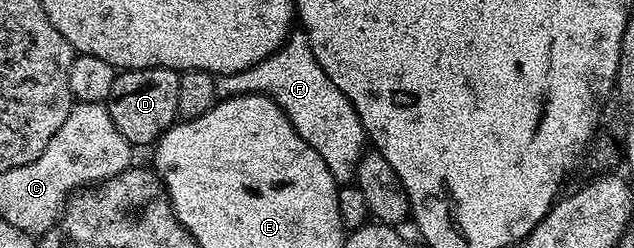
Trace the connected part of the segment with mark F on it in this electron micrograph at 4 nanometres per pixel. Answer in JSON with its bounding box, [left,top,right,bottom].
[215,30,367,185]

